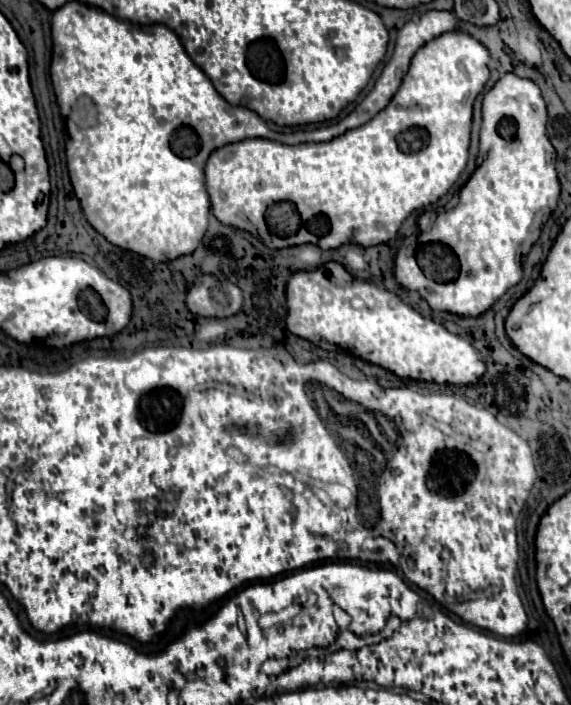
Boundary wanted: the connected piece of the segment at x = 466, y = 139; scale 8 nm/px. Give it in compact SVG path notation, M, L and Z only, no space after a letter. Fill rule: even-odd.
M452 31L452 33L444 33L432 41L428 41L424 47L420 47L420 51L416 51L416 55L412 57L410 69L398 89L398 93L392 97L392 101L388 103L388 107L384 111L380 111L374 119L370 119L368 123L364 123L364 127L356 127L356 131L346 131L344 135L328 141L328 143L302 143L302 145L282 145L276 141L268 141L268 139L244 139L244 141L236 141L230 145L224 145L220 149L216 149L208 163L206 163L206 189L212 201L212 213L214 217L222 223L222 225L230 225L230 227L238 227L242 231L252 233L254 237L258 237L266 247L272 249L284 249L284 247L292 247L292 245L304 245L304 243L312 243L318 245L320 249L338 249L340 245L346 243L356 243L362 247L372 247L372 245L380 245L390 241L398 227L404 223L404 219L416 211L422 209L426 205L436 203L440 197L444 197L448 193L448 189L454 185L454 181L460 177L460 173L466 167L468 161L468 145L470 145L470 125L472 125L472 105L476 95L482 91L482 87L486 85L490 71L488 71L488 59L490 53L488 49L478 43L474 37L464 35L460 31ZM284 203L292 203L294 207L294 215L288 211L282 211Z

